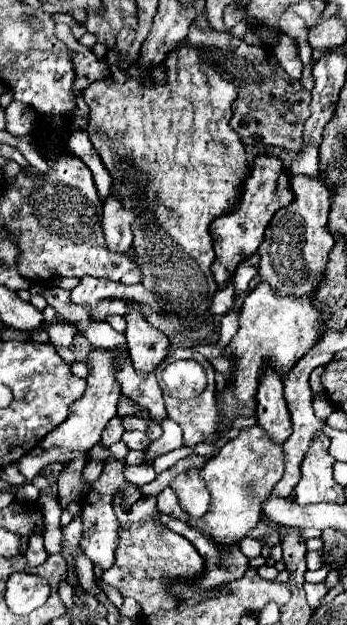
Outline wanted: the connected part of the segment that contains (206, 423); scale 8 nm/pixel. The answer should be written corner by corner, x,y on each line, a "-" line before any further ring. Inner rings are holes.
176,347
176,351
172,349
170,355
164,359
164,363
172,363
176,359
194,359
206,369
206,375
208,375
208,387
194,399
178,401
178,399
172,399
172,397
164,395
168,417
172,421
176,421
184,431
184,445
194,447
206,435
216,431
218,411
216,411
216,403
214,403
214,397
216,397
214,367
206,361
204,355
188,349
188,347

